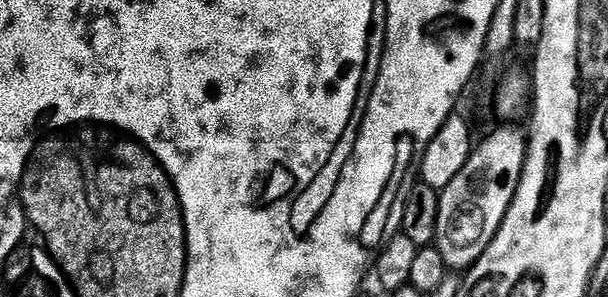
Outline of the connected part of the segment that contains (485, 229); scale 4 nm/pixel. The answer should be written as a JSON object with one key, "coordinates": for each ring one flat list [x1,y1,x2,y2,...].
{"coordinates":[[492,146,492,150,484,150,480,158,470,155,462,172,450,180,446,189,439,191,440,212,434,246,442,252,442,260,449,271,467,272,472,269,486,248,490,248,512,206,512,178,508,178,508,174,500,174,500,170,496,170,496,162,508,162,508,158,496,158,496,146]]}

